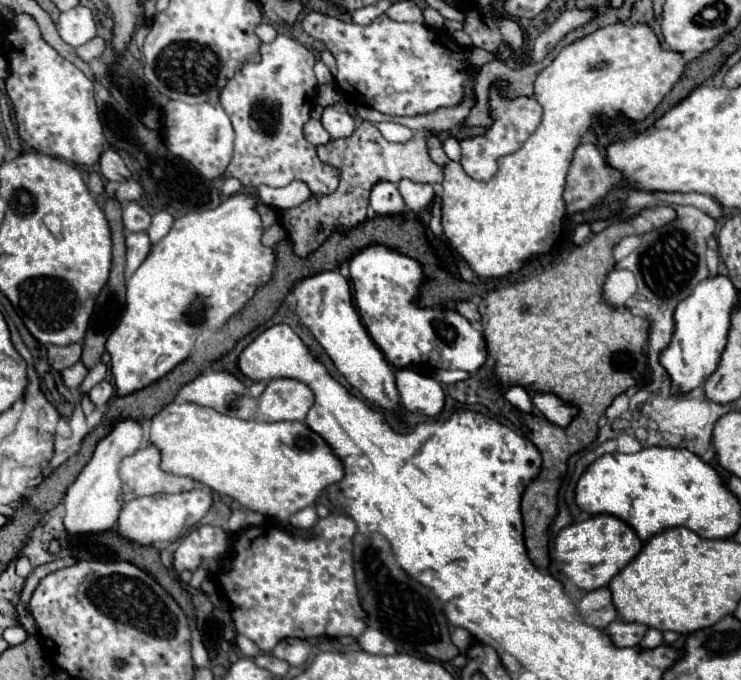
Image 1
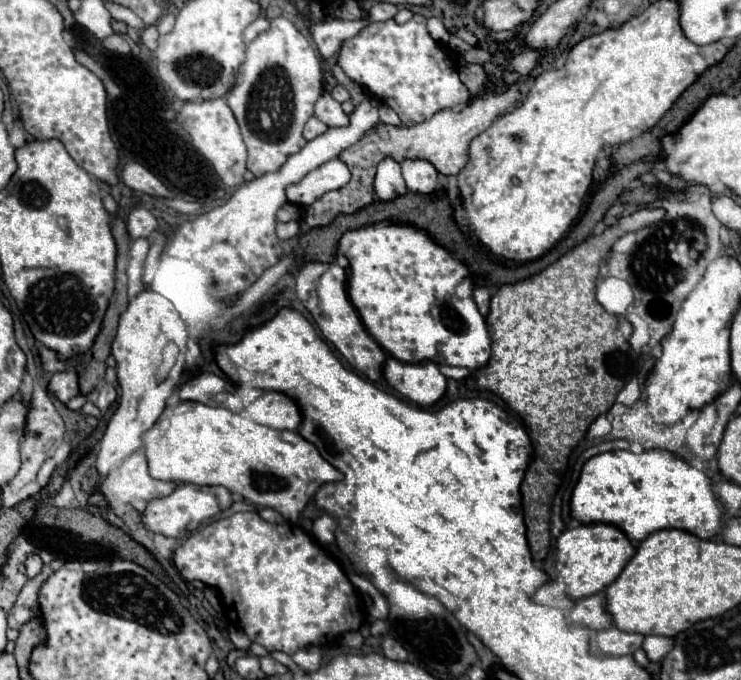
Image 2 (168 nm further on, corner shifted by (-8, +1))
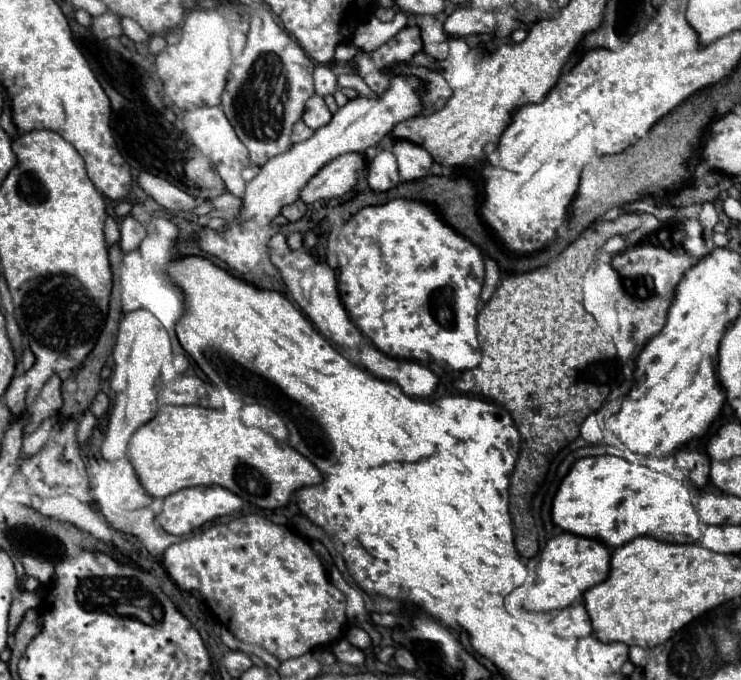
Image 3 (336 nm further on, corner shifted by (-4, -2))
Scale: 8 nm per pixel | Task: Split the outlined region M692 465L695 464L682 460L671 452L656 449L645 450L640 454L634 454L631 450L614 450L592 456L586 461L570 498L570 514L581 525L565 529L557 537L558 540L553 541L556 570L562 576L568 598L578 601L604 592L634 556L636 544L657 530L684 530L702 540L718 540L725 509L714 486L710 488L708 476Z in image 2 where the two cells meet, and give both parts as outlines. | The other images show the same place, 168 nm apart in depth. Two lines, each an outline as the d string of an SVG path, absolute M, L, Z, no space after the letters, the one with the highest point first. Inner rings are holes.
M614 450L592 456L583 465L580 478L572 490L570 514L581 524L612 524L626 534L628 540L637 544L657 530L676 529L694 534L702 540L718 540L725 509L716 495L714 486L704 472L696 470L692 462L678 458L665 450L645 450L634 454L631 450Z
M581 524L564 532L553 541L556 552L556 570L562 576L568 598L578 601L604 592L618 578L630 558L634 556L636 544L612 524Z

